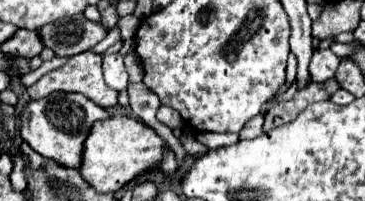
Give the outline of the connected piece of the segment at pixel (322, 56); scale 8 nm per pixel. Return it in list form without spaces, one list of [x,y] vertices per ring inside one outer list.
[[[330,49],[314,51],[310,67],[308,67],[310,69],[310,79],[316,81],[316,83],[324,83],[330,77],[334,77],[338,65],[340,65],[340,59]]]

